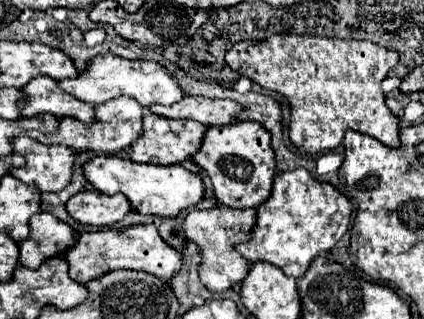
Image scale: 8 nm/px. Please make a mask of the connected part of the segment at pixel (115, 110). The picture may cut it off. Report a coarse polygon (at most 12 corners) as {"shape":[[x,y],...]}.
{"shape":[[133,98],[97,106],[95,124],[63,118],[43,144],[117,154],[143,134]]}

